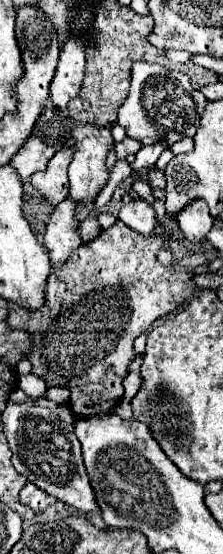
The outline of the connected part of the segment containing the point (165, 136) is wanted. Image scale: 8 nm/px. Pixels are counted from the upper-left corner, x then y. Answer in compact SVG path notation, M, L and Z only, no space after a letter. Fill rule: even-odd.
M136 61L131 70L131 91L119 109L117 123L125 129L127 137L137 139L141 145L167 141L167 147L171 147L175 141L195 135L205 103L207 99L191 87L185 73L155 63Z

